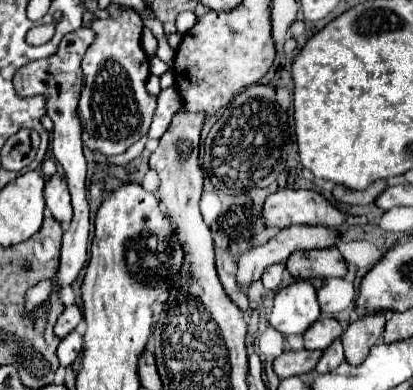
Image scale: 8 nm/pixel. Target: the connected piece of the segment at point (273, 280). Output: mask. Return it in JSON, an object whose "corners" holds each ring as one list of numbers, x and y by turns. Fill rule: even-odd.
{"corners":[[269,265,269,267,263,271,261,281,263,281,263,285,265,285,265,289,267,289,267,291,271,291,271,289,277,289,277,287,279,287,283,271,285,271,285,265]]}

